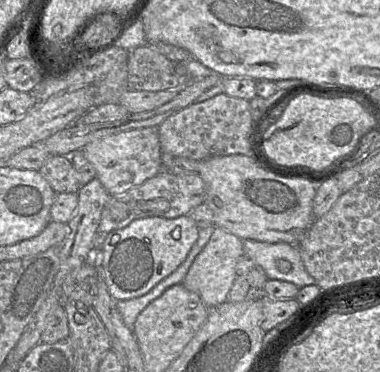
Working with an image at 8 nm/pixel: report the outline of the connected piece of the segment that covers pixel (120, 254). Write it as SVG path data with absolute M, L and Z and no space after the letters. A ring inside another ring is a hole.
M189 215L168 219L147 217L133 220L123 229L110 232L101 247L101 267L108 291L115 301L138 298L173 273L186 259L198 239L199 229Z

